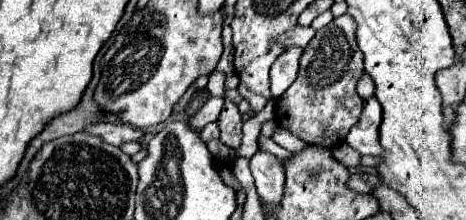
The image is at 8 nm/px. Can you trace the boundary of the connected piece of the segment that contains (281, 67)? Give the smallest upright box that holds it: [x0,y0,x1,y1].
[271,47,303,99]

